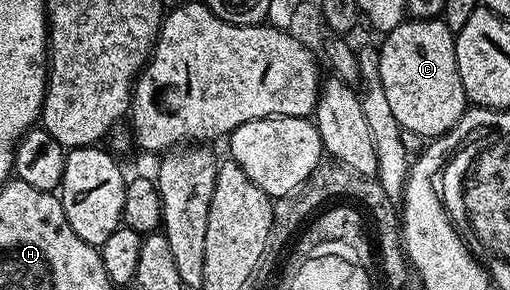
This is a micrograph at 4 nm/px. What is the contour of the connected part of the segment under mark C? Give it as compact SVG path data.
M404 19L397 27L388 31L382 40L383 45L378 46L381 84L401 129L413 131L425 139L434 139L447 133L469 108L467 92L457 71L455 33L442 19Z

